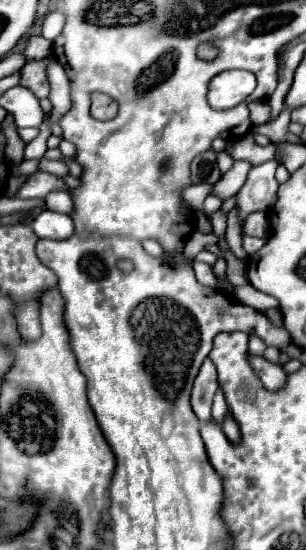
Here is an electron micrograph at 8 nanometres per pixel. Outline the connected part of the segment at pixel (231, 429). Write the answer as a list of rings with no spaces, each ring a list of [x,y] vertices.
[[[226,414],[226,420],[224,420],[224,424],[222,424],[222,430],[224,430],[226,438],[228,438],[234,446],[240,442],[240,428],[238,428],[238,424],[234,422],[234,418],[232,418],[230,414]]]

